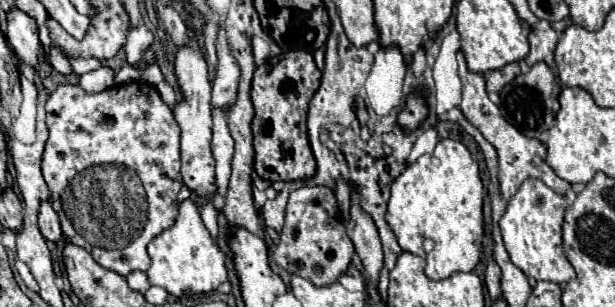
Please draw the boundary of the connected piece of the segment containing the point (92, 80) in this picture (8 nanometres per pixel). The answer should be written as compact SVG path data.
M98 67L90 73L78 75L78 85L84 93L100 93L114 85L114 71L110 67Z

